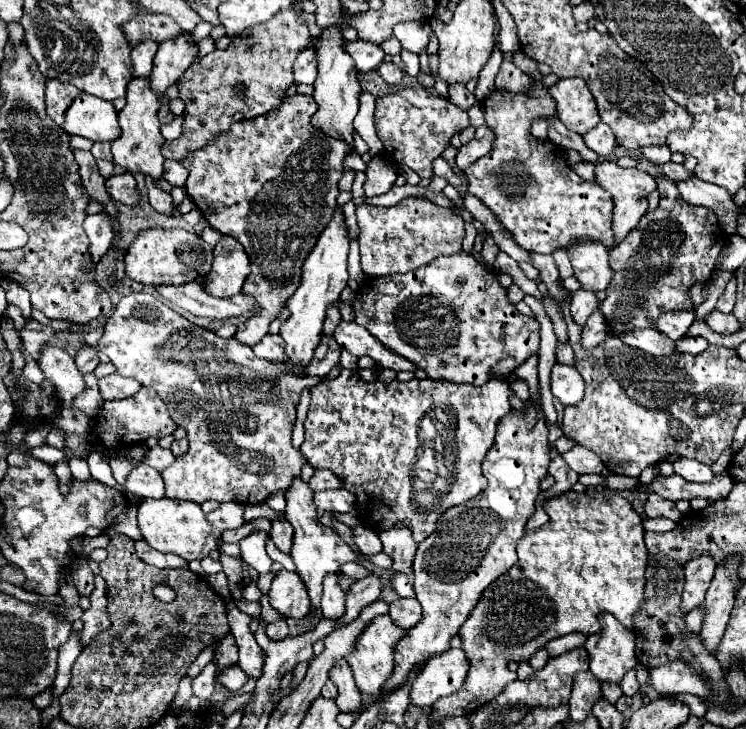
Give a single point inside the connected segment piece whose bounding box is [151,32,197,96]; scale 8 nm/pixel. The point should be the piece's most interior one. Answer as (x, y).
(174, 56)

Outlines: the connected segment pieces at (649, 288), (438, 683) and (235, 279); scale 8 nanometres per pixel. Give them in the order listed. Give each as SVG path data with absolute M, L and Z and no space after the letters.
M657 178L657 190L661 202L653 212L647 212L637 228L609 252L611 268L615 272L607 292L607 300L601 302L601 312L607 318L613 336L619 336L625 328L649 328L663 312L671 308L691 310L689 288L699 280L713 276L715 260L723 248L723 230L715 220L715 214L703 206L687 204L673 180Z
M451 648L431 658L411 684L411 704L431 706L435 700L459 692L467 676L467 658L461 648Z
M227 236L223 242L215 248L215 260L213 268L207 276L201 278L203 290L209 292L215 298L231 298L239 294L243 280L249 272L249 258L243 252L243 246Z

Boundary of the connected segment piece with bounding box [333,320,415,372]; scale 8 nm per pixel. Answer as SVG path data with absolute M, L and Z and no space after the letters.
M341 320L339 326L335 328L333 338L341 348L349 350L351 354L371 356L383 368L391 368L395 372L415 370L415 364L411 364L409 360L403 360L403 356L395 356L391 350L383 348L383 344L379 344L379 340L375 340L375 336L371 336L363 326L359 326L355 322Z

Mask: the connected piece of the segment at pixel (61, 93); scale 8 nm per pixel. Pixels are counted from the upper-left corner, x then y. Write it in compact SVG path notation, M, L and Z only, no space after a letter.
M47 80L47 114L53 122L59 126L65 122L65 110L71 106L71 102L79 96L79 90L71 84L63 84L59 80Z

